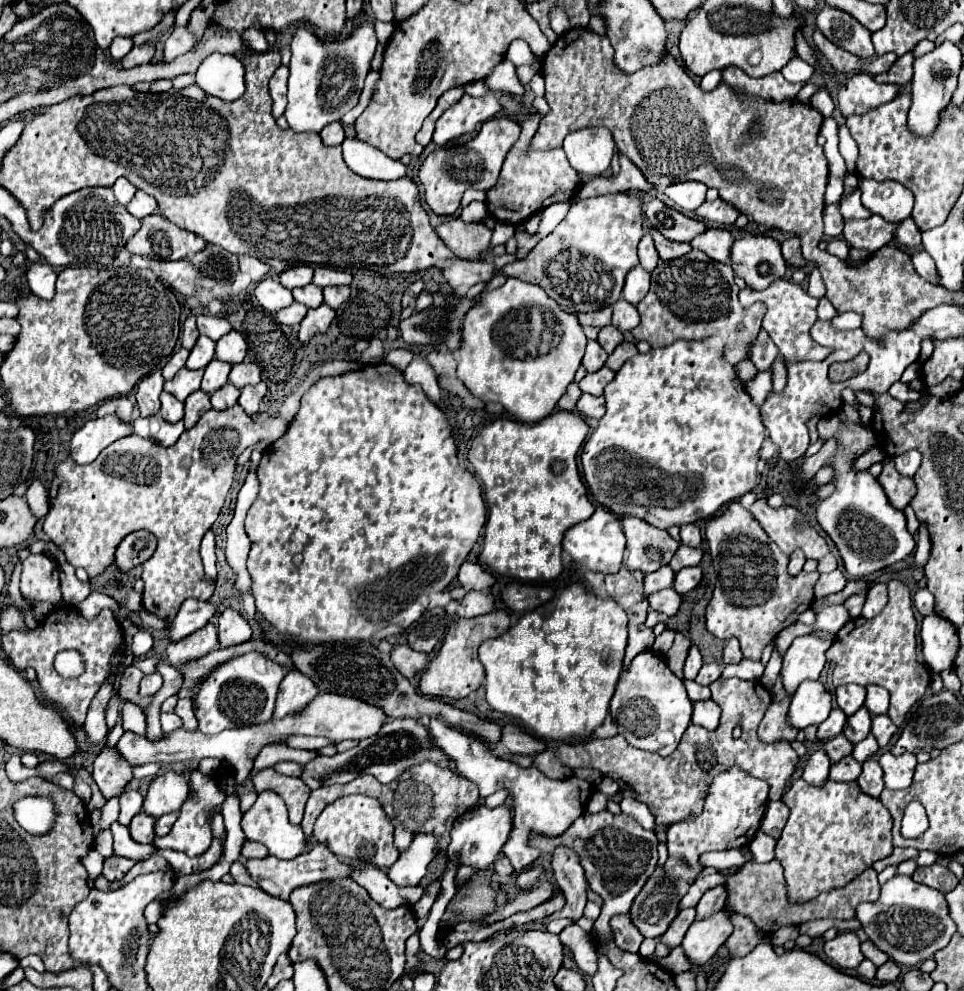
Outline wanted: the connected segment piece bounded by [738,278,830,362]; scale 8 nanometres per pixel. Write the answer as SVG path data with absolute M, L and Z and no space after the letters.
M780 278L780 280L772 282L772 286L768 286L762 292L756 292L756 290L746 286L746 288L740 290L738 296L740 296L742 306L750 306L754 302L764 302L766 304L766 314L764 314L764 320L762 320L762 328L768 332L772 342L778 346L780 356L784 360L790 360L790 362L824 360L830 354L828 348L822 348L816 342L812 342L812 338L808 334L812 324L818 320L818 316L816 316L818 300L812 298L806 290L802 290L798 284Z

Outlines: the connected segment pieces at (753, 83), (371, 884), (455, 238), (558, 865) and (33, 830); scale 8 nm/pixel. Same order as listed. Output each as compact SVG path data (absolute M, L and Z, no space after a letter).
M726 68L724 82L730 84L734 90L740 90L750 96L760 96L764 100L774 100L774 102L796 98L798 90L804 86L804 84L786 82L780 72L768 74L764 78L750 78L738 68Z
M350 868L350 878L358 882L362 888L368 890L370 898L378 902L384 908L396 908L396 906L414 906L426 892L428 886L412 886L412 888L400 888L396 886L380 868Z
M452 218L436 228L438 236L454 254L462 260L478 260L488 250L492 232L482 224L464 224L460 218Z
M558 846L552 854L552 870L554 870L554 878L556 878L554 882L562 890L566 904L560 912L544 918L542 924L563 918L568 918L576 923L582 918L582 910L584 910L584 904L586 904L588 882L584 878L584 870L582 870L574 850Z
M26 796L22 800L16 800L12 810L20 828L32 836L50 834L56 820L54 802L44 796Z

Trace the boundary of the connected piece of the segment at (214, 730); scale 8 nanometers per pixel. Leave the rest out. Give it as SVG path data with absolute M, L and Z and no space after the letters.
M248 652L216 666L216 670L212 670L212 674L200 682L198 694L192 698L192 708L200 730L204 730L204 734L218 734L226 728L268 722L274 712L274 702L282 678L284 668L258 652Z

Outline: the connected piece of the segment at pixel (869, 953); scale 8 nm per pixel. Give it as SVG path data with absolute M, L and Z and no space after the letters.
M866 940L866 942L862 944L862 954L864 954L864 958L868 958L870 962L874 962L874 966L882 966L884 962L888 962L888 956L886 956L882 950L878 950L870 940Z

